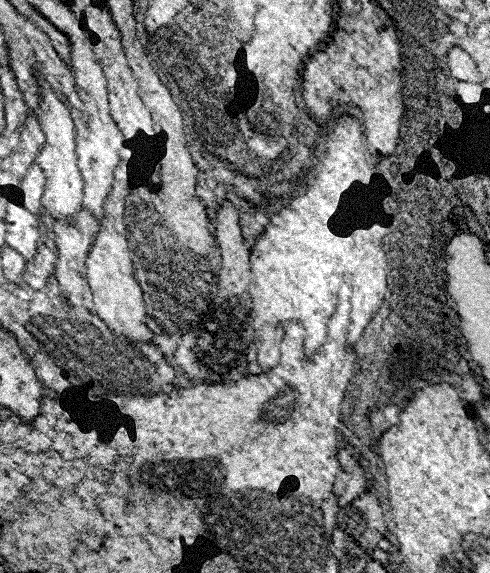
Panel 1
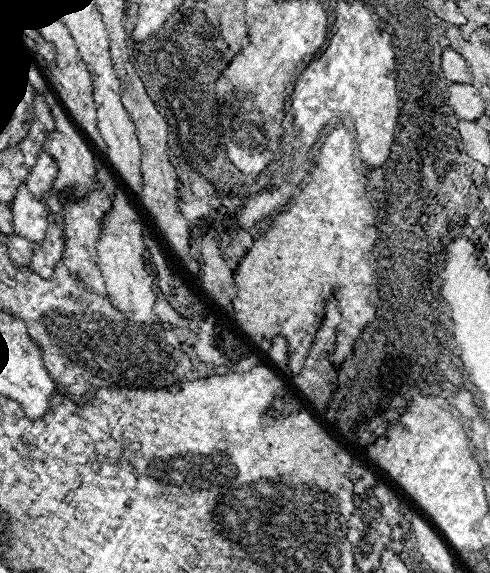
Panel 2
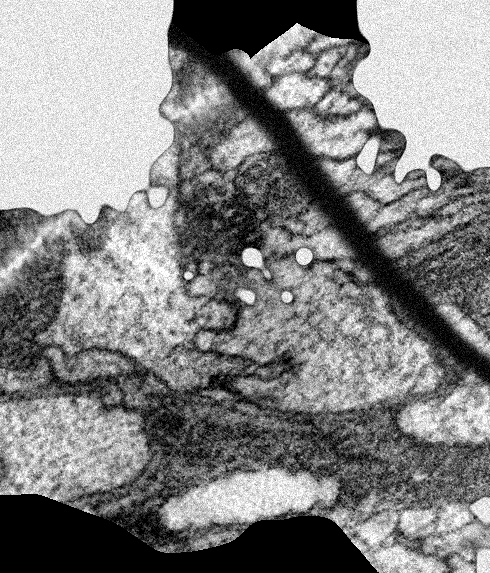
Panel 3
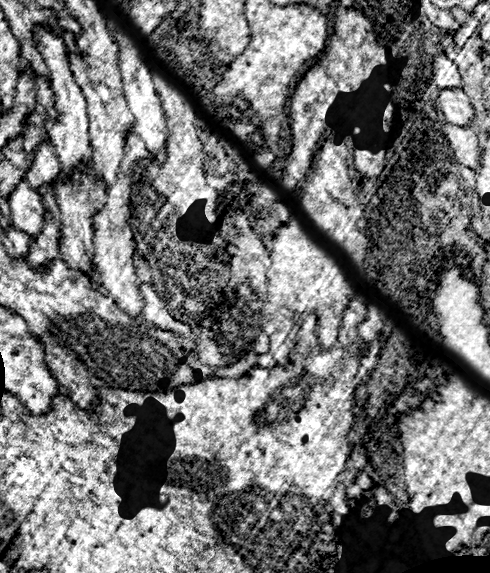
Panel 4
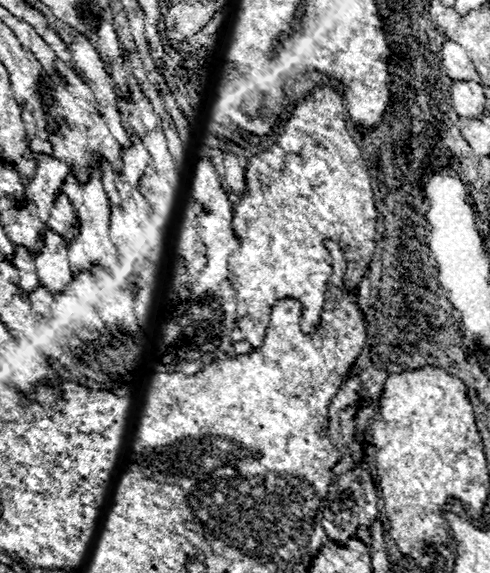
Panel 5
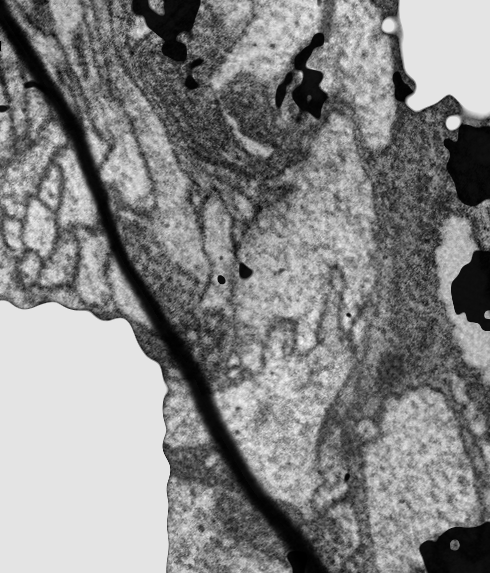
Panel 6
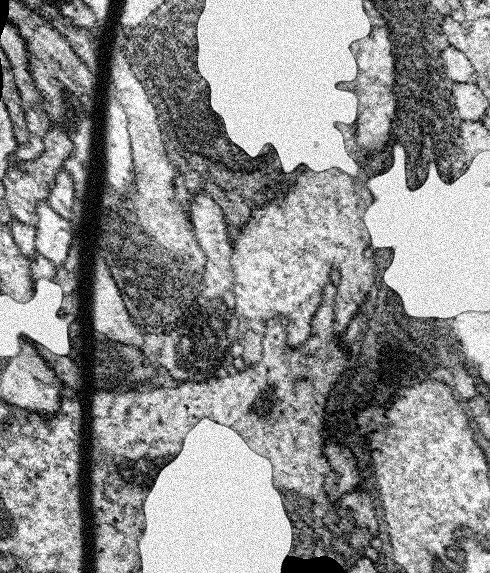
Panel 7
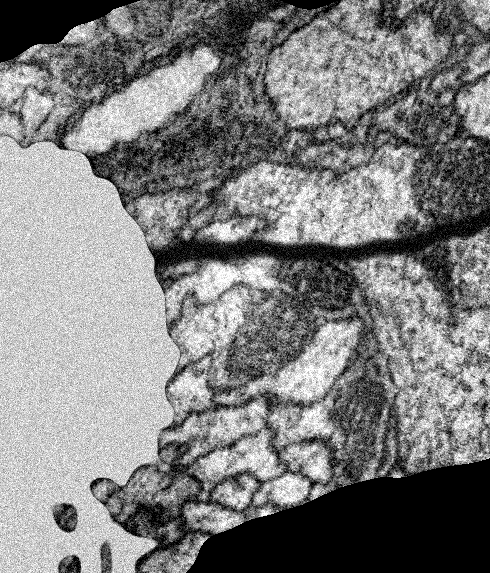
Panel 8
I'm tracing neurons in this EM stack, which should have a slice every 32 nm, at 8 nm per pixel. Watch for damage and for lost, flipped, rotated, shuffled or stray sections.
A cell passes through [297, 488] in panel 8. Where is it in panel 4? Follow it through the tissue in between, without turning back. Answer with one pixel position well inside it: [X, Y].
[27, 211]

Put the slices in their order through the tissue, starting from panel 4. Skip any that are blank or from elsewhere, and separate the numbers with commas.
4, 2, 1, 7, 6, 3, 5, 8

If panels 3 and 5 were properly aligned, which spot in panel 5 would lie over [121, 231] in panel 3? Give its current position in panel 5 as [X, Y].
[209, 422]

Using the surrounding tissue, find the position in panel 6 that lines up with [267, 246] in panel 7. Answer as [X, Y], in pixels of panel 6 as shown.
[270, 254]

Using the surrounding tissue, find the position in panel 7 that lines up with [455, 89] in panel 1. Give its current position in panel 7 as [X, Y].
[448, 88]

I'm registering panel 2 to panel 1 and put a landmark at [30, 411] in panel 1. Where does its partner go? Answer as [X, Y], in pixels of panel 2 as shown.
[38, 404]

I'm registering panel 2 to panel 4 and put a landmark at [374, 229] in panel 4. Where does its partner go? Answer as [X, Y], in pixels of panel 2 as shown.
[383, 220]

